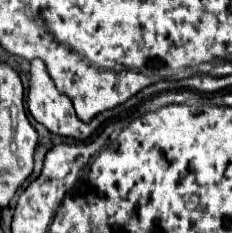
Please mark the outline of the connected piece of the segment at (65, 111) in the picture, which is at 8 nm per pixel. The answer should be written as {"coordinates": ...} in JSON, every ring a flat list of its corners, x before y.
{"coordinates":[[33,60,33,62,31,62,31,72,29,72,29,74,31,74,31,78,29,78,29,96,27,96,29,100,27,100,27,108,29,108,31,116,33,116,39,124,43,124,49,132,53,132,53,134,57,134,57,136,63,136,63,138,73,138,73,140,83,142,83,140,89,140,89,138,95,134,95,130,97,130,103,122,107,122,107,118,111,118,111,112,105,112,105,114,97,116,95,120,91,120,89,124,77,120,77,114,75,114,75,110,73,110,73,104,71,104,63,94,57,92,55,84,53,84,53,80,49,78,49,74,47,74,47,70,45,70,45,64,43,64,41,60]]}

